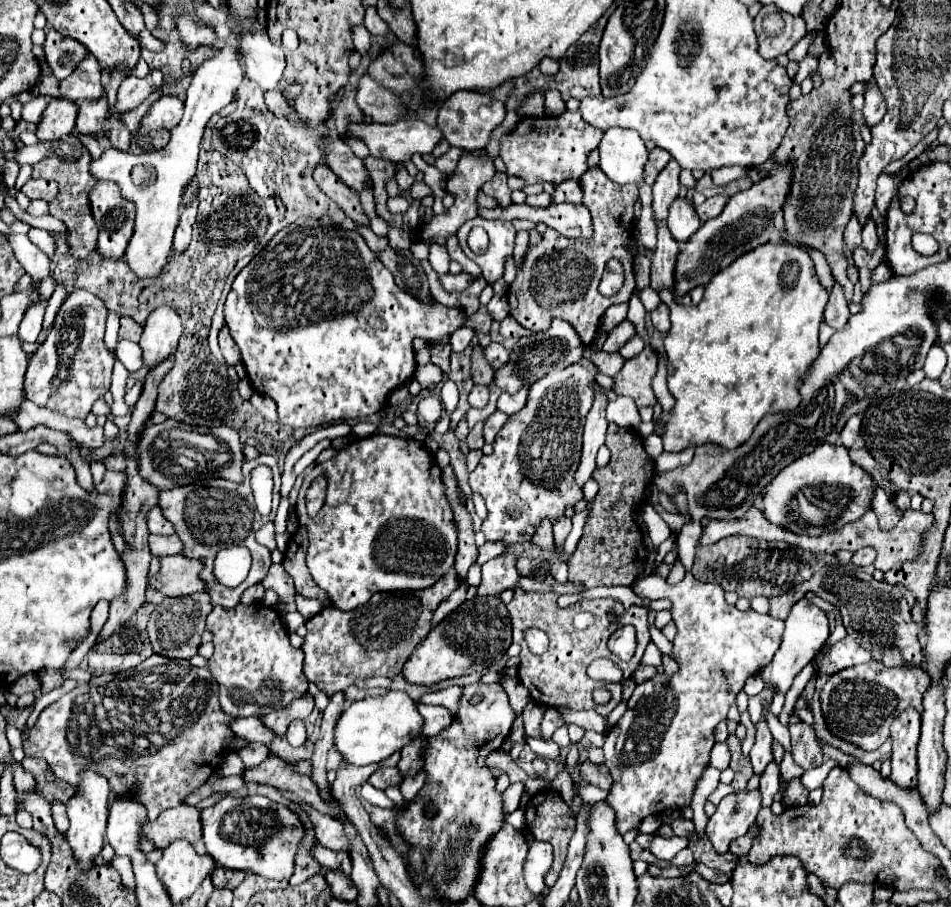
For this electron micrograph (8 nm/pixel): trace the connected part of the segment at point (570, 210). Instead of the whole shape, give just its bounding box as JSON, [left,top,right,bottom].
[478,203,592,237]

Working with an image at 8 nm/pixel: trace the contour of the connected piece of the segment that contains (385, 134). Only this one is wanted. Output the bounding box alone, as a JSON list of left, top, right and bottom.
[348,119,444,177]

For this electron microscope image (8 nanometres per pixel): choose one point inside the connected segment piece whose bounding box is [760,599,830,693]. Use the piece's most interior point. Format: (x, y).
(806, 628)

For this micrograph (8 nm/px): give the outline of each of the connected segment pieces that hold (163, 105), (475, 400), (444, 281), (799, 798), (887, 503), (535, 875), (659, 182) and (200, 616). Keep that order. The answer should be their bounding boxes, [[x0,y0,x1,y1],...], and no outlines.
[[142,95,184,129],[468,385,488,407],[440,275,470,293],[780,779,808,807],[872,487,902,529],[524,841,552,889],[654,159,680,219],[146,593,212,659]]

